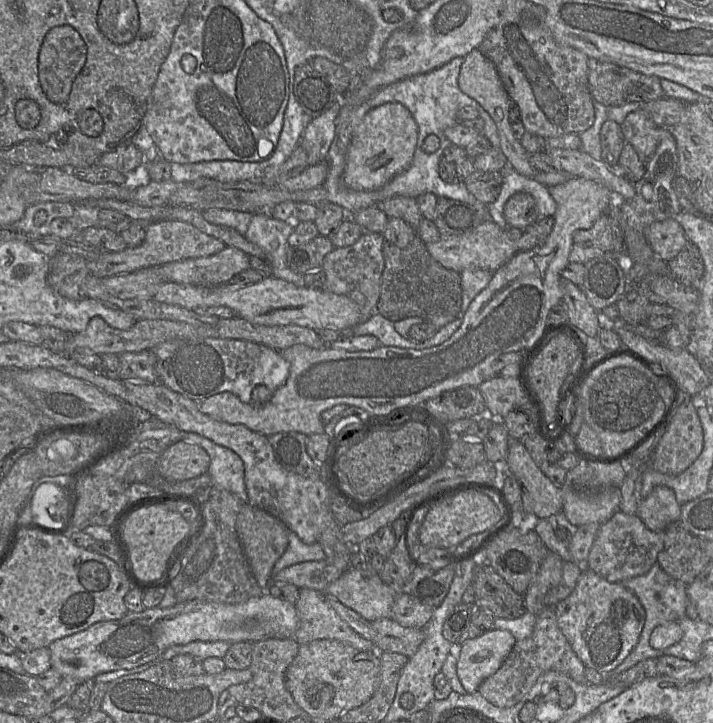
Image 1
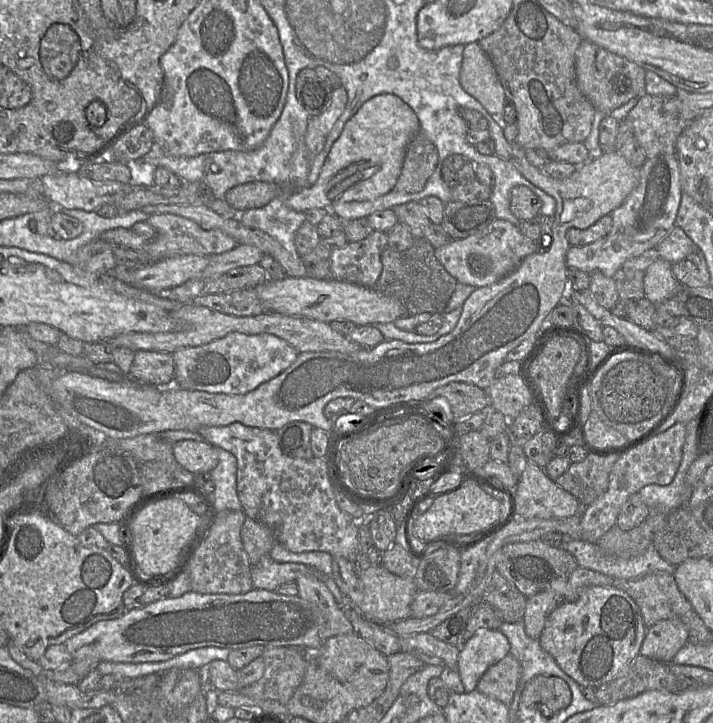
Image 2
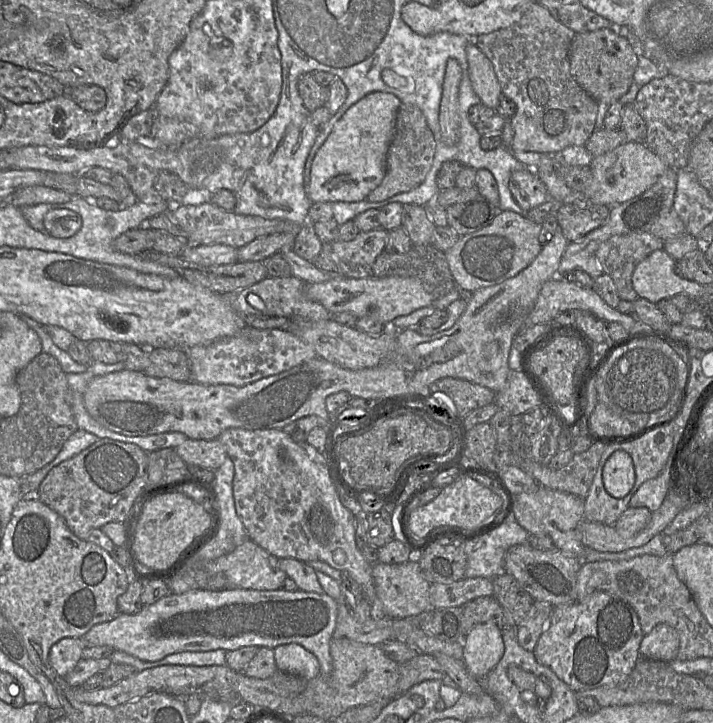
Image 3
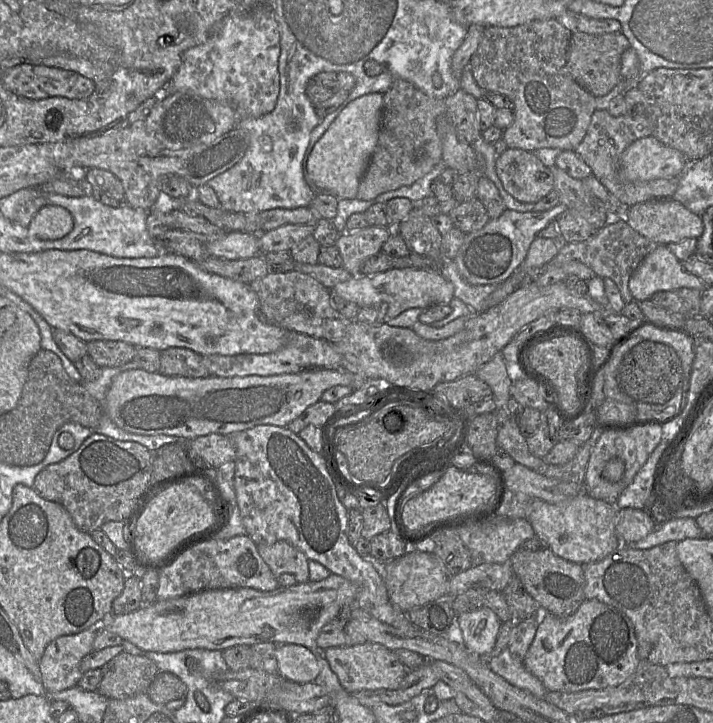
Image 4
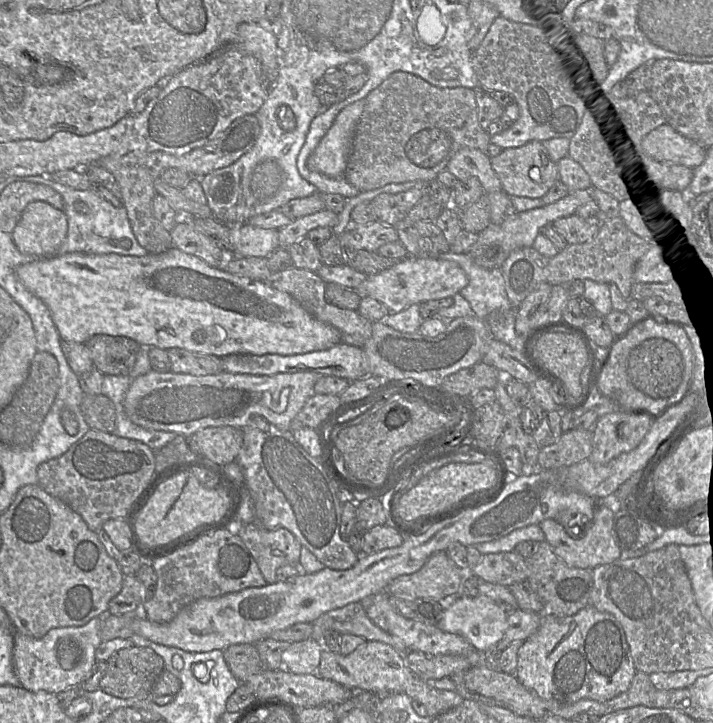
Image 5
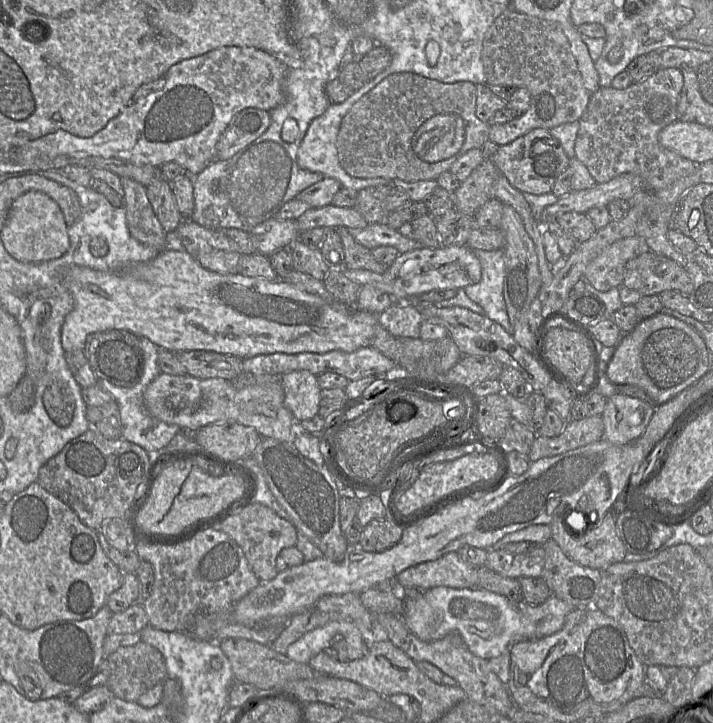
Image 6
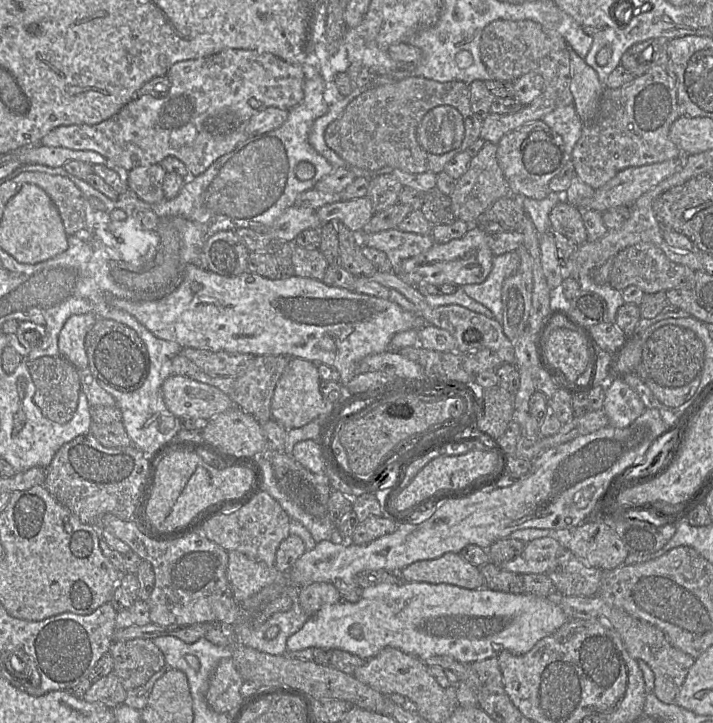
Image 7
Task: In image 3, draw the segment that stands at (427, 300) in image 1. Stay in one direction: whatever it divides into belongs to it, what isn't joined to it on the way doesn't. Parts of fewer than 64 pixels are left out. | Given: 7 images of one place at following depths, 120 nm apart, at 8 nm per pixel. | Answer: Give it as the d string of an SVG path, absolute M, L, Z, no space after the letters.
M432 244L413 245L410 251L404 254L390 254L383 251L373 264L372 276L417 278L433 300L458 288L450 272L445 253Z

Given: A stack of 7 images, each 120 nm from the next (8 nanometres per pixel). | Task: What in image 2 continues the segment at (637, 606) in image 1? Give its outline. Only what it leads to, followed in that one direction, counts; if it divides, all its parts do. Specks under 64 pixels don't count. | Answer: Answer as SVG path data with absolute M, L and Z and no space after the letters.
M590 586L575 602L560 603L547 617L539 642L558 666L580 687L600 687L623 676L630 663L640 654L647 628L634 600L617 586Z

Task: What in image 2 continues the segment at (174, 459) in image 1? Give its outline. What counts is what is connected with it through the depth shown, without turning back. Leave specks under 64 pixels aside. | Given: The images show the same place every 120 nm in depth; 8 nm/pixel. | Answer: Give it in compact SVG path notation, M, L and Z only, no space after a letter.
M181 440L173 445L173 454L185 470L205 473L211 472L219 463L216 448L206 440Z

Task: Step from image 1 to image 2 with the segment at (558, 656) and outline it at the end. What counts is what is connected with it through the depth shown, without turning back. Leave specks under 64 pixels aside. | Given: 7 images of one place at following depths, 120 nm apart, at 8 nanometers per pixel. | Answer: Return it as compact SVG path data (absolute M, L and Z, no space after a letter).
M508 653L483 673L476 689L488 697L511 704L521 672L519 661Z

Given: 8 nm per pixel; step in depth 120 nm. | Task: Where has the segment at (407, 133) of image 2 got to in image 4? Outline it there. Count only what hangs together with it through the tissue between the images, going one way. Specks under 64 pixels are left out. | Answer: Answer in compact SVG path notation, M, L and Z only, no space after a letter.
M368 93L348 103L314 145L306 170L316 192L326 192L338 199L357 197L360 181L378 142L383 107L383 93Z

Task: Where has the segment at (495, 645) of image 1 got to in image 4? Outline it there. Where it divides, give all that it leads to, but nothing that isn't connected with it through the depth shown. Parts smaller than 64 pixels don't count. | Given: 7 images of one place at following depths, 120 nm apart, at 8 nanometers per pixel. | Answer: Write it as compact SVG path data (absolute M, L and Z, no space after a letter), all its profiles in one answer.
M489 608L464 612L457 616L461 629L461 643L478 655L489 655L493 650L502 622Z

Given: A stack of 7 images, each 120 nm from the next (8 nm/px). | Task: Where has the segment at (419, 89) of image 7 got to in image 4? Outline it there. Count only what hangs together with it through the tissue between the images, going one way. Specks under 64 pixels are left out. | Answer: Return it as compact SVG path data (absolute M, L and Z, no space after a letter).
M403 79L395 80L383 93L383 107L377 145L363 175L357 197L371 200L378 195L408 186L430 172L442 161L442 142L437 133L437 118L448 113L458 131L472 144L482 131L478 123L477 99L461 88L446 98L432 98Z

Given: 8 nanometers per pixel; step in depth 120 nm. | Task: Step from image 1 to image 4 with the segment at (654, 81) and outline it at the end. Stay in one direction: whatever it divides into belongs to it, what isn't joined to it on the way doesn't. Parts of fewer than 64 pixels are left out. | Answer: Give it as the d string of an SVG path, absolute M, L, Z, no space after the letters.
M622 32L593 35L574 33L568 47L568 66L576 81L595 97L607 95L621 80L621 57L630 48Z

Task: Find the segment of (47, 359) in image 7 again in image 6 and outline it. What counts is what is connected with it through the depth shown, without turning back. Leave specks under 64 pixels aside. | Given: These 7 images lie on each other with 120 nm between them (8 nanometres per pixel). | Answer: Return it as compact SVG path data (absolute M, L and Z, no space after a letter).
M51 379L46 384L42 402L48 416L57 426L69 426L74 415L75 400L61 379Z

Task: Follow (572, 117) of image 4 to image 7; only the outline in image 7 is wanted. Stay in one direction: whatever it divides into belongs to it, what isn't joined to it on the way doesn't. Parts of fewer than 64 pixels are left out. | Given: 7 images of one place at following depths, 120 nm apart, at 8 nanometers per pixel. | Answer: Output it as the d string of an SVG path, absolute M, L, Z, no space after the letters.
M495 20L483 31L480 52L481 59L494 80L514 82L531 71L538 72L544 79L544 89L540 96L519 112L513 114L490 113L483 120L481 139L498 144L507 133L530 122L542 120L546 114L559 107L574 105L574 98L570 90L570 48L556 31L547 29L531 20Z

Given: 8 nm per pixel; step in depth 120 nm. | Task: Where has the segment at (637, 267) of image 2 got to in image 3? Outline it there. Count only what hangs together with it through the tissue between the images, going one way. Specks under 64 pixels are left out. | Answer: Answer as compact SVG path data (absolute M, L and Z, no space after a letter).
M650 233L615 235L602 242L596 258L608 274L621 300L634 302L638 296L632 286L635 267L653 251L663 249L662 239Z

